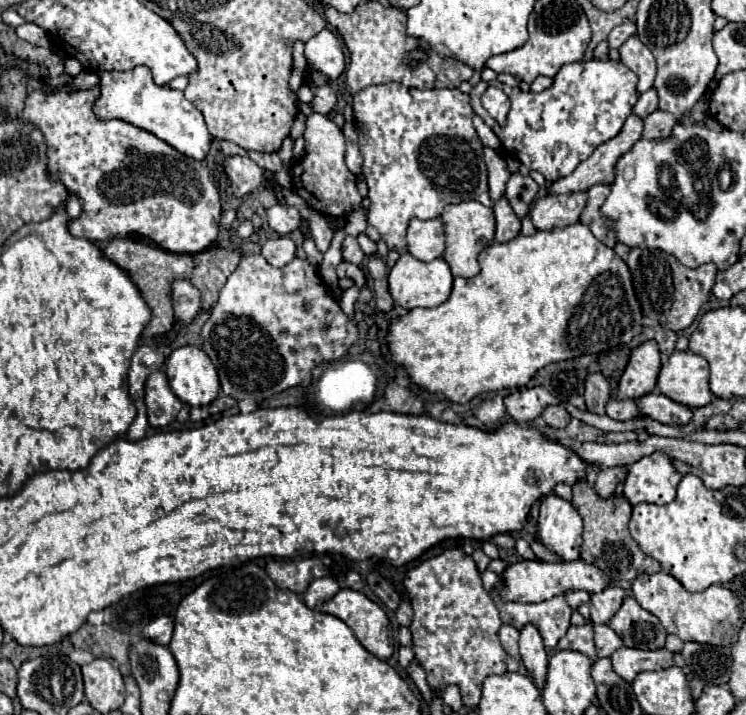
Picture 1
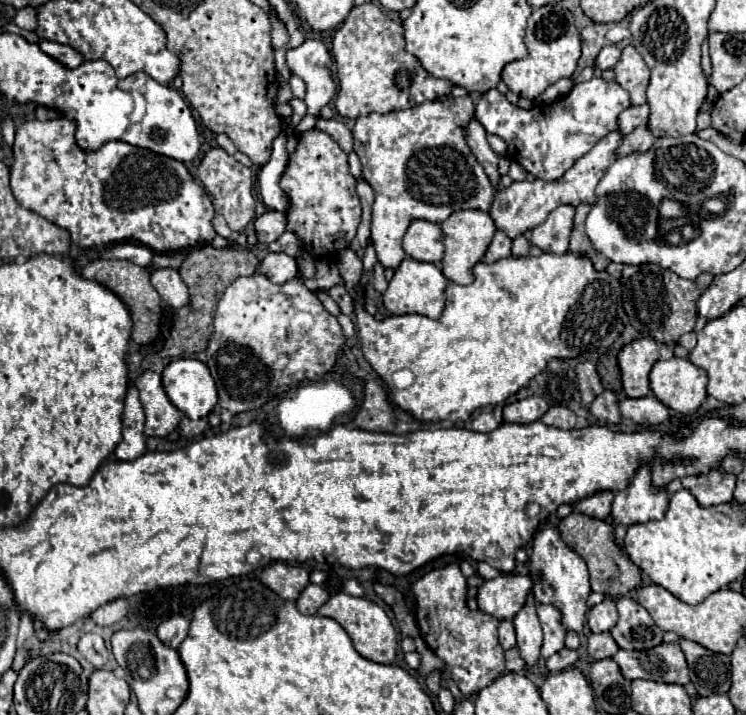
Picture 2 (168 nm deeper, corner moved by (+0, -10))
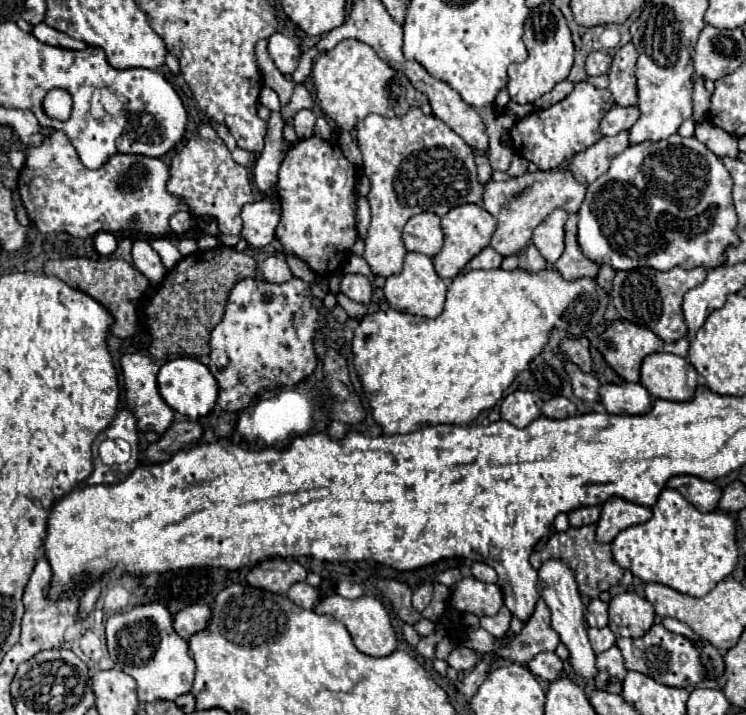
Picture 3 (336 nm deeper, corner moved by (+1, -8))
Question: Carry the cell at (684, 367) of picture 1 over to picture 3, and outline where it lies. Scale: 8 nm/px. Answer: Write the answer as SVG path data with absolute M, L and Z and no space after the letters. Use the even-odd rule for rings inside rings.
M653 352L641 364L641 384L653 398L685 402L695 396L697 370L687 358Z

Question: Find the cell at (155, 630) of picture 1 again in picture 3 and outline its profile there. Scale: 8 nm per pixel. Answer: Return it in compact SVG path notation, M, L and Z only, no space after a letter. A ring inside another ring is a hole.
M191 604L175 614L175 630L179 636L189 638L207 628L211 616L211 606L205 604Z

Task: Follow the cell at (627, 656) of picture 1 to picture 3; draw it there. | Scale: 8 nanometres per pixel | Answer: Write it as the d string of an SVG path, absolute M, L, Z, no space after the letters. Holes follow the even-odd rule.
M653 624L653 628L641 638L617 638L617 646L623 652L627 670L651 676L665 686L693 690L705 678L705 668L701 664L701 648L697 648L693 640L685 640L685 636L669 632L663 624Z

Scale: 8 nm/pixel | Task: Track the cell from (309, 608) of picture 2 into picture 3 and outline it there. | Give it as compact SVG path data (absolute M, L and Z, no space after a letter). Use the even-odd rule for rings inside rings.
M297 582L297 584L293 584L293 586L289 588L287 596L289 596L289 600L293 600L297 606L307 608L307 610L311 610L313 604L317 602L317 598L319 598L319 596L317 596L317 590L315 590L313 586L309 586L307 582Z

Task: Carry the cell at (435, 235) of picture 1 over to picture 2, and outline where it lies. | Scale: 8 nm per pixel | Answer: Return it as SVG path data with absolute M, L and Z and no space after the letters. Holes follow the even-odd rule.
M414 220L404 236L404 252L418 262L440 264L444 256L440 224Z

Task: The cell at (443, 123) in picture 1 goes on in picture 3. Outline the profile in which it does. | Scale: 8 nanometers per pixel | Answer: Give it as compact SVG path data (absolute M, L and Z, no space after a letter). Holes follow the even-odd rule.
M411 108L399 118L369 114L357 124L357 142L363 154L363 172L371 180L371 224L363 238L363 258L375 276L387 278L403 268L407 250L401 232L411 216L421 212L443 216L455 206L477 204L481 202L483 186L477 180L469 144L433 114L425 116L421 108Z

